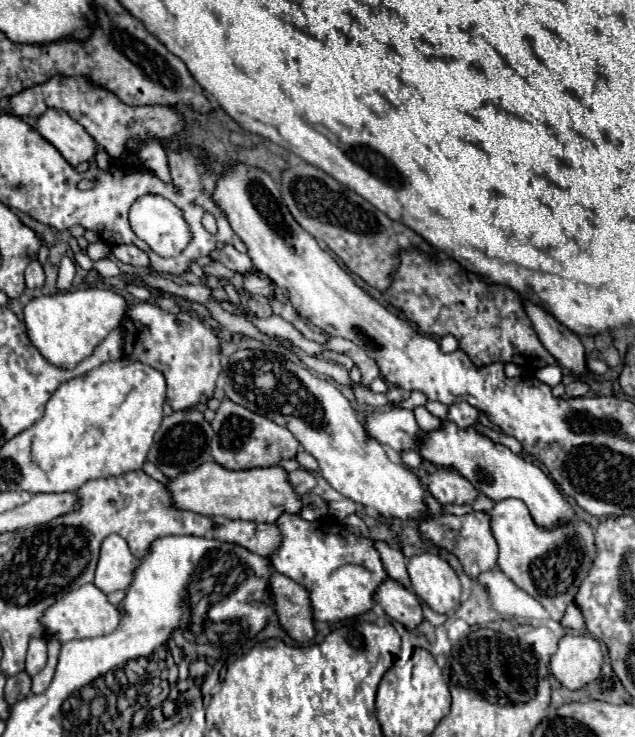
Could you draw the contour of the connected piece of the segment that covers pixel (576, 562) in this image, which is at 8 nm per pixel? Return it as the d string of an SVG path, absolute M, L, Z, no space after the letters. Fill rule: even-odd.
M504 499L492 509L492 533L498 541L498 567L522 591L540 601L554 621L560 621L566 605L570 605L588 577L598 547L594 543L594 529L584 519L574 519L552 529L538 527L520 499Z

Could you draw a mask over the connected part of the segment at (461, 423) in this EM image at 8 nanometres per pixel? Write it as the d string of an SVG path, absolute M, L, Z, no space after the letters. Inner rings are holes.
M454 403L450 405L450 411L448 411L448 419L454 421L458 427L472 427L478 423L478 417L480 417L480 411L474 409L472 405L468 403Z

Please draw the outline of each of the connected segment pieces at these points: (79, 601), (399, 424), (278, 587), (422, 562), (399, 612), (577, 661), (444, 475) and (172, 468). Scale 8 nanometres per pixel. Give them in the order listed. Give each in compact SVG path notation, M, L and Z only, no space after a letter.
M88 583L88 585L68 593L64 599L56 601L56 605L52 605L44 613L42 621L48 629L48 635L58 639L60 643L64 643L64 641L70 641L70 639L100 637L100 635L112 633L122 621L122 611L108 601L108 595L104 591L100 591L94 583Z
M400 407L386 413L372 413L366 421L366 429L376 441L390 445L398 453L402 449L416 451L416 437L422 435L414 413Z
M280 573L272 575L270 593L280 627L286 629L288 635L300 643L314 639L316 627L310 593L302 585Z
M424 553L408 563L412 589L436 613L450 613L460 607L462 585L456 571L440 557Z
M386 579L378 591L376 591L376 603L382 605L382 609L396 619L398 623L402 623L408 631L414 631L422 621L422 607L418 605L418 597L402 587L398 581L394 579Z
M564 635L558 643L558 651L550 659L552 675L568 689L582 689L596 681L602 669L600 643L586 635Z
M438 469L430 475L428 491L440 501L440 503L454 503L454 505L472 505L480 491L460 473L452 469Z
M190 407L184 411L174 411L170 417L162 419L162 425L156 431L154 443L152 443L150 453L148 453L148 461L152 461L166 477L174 479L182 473L194 471L202 463L208 463L212 459L212 455L210 455L212 437L214 437L212 427L204 419L202 411L198 411L196 407Z

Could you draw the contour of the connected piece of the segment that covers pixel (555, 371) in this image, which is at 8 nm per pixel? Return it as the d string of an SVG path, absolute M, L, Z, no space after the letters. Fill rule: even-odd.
M546 365L542 369L536 371L536 377L544 383L548 383L550 387L556 387L560 381L562 381L562 371L558 365Z

